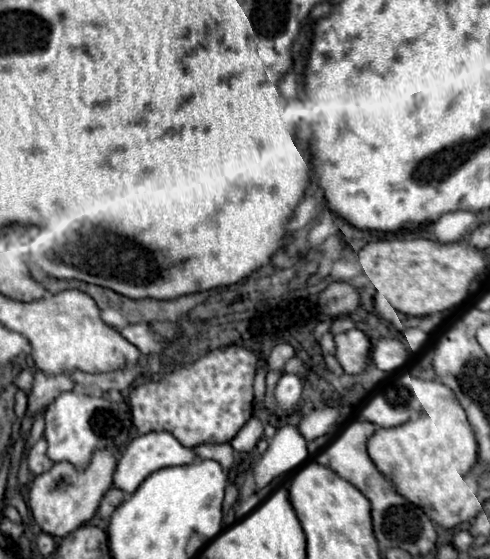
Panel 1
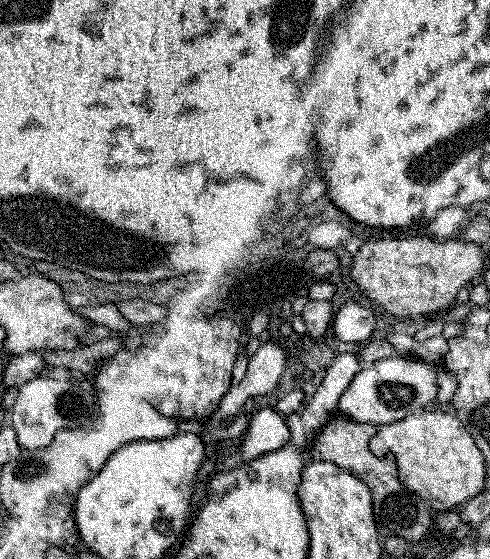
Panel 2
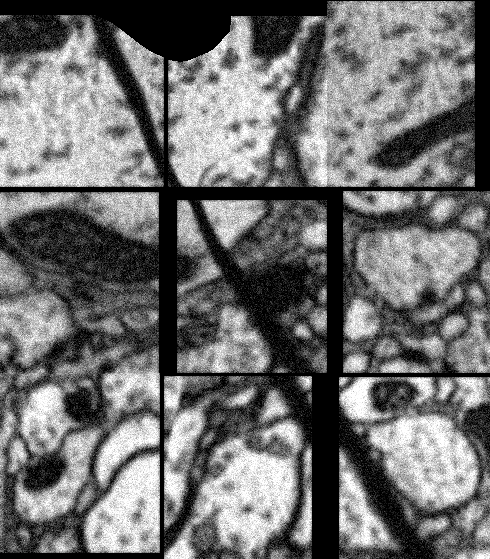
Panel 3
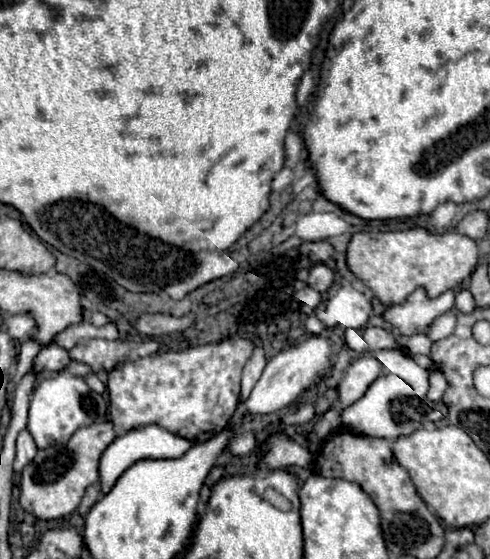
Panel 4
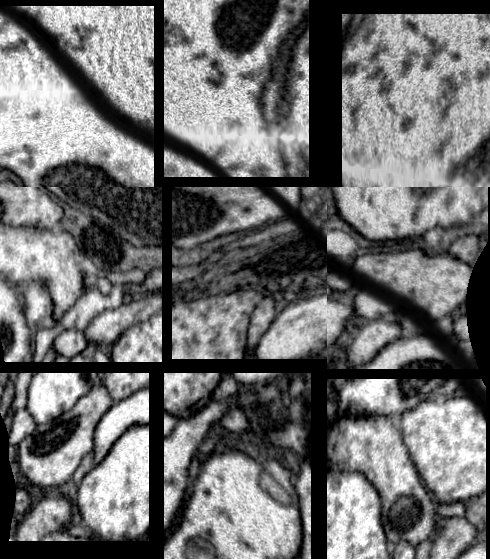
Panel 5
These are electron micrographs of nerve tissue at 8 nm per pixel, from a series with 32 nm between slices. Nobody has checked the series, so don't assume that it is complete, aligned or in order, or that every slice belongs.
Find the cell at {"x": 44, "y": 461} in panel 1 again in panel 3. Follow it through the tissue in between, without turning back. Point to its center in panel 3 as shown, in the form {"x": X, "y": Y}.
{"x": 18, "y": 454}

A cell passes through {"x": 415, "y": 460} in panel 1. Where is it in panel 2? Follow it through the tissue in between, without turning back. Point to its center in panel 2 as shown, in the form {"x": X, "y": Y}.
{"x": 435, "y": 457}

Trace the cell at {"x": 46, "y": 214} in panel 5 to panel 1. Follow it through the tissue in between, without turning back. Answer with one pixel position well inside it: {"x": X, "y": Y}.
{"x": 0, "y": 268}

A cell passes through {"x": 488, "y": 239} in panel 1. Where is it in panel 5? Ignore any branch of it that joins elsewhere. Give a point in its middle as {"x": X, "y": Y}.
{"x": 465, "y": 249}

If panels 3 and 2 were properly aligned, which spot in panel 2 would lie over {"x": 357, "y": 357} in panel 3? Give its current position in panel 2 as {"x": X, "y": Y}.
{"x": 350, "y": 357}

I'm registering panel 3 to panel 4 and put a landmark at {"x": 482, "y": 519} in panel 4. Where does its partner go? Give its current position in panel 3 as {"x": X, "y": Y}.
{"x": 461, "y": 502}

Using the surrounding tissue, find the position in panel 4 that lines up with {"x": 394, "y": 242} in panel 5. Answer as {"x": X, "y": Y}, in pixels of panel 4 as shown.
{"x": 397, "y": 218}

